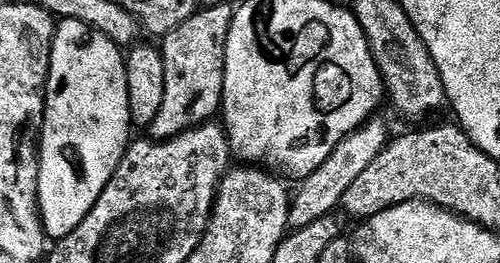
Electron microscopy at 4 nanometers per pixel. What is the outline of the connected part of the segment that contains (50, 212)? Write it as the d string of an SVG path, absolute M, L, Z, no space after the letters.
M61 20L53 39L49 59L49 81L45 87L45 118L39 133L39 178L37 203L41 206L41 224L50 241L62 240L99 202L107 182L115 174L125 149L131 143L127 70L125 56L111 38L91 26L74 20Z

